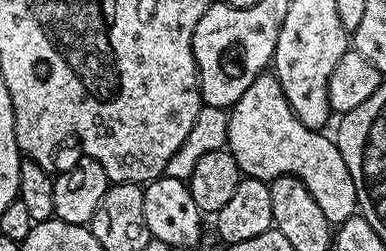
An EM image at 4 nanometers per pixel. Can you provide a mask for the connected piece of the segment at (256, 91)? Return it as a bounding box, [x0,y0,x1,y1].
[226,71,359,227]

